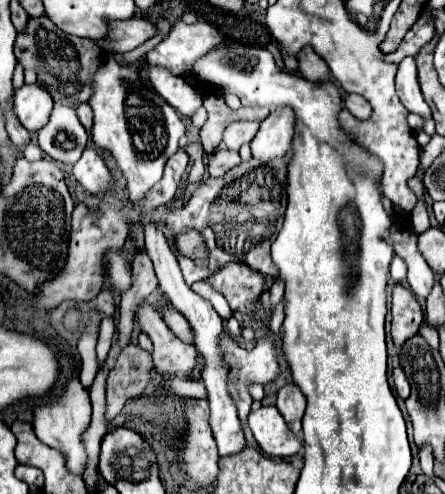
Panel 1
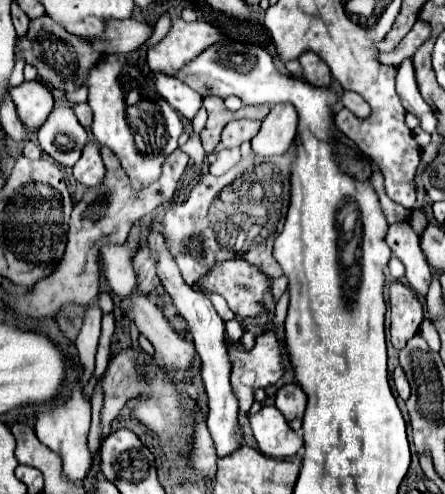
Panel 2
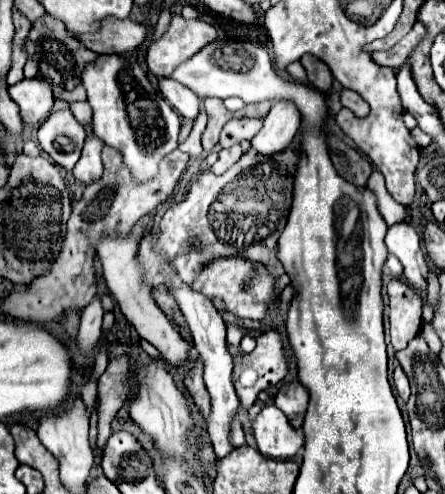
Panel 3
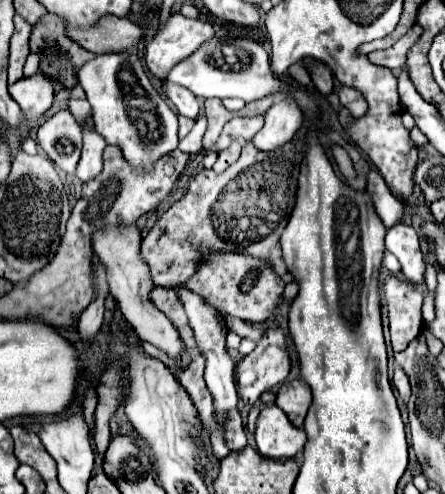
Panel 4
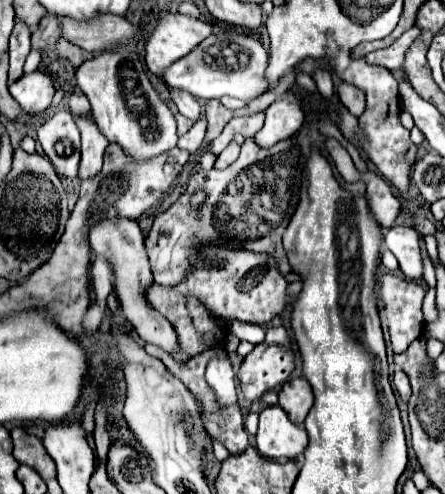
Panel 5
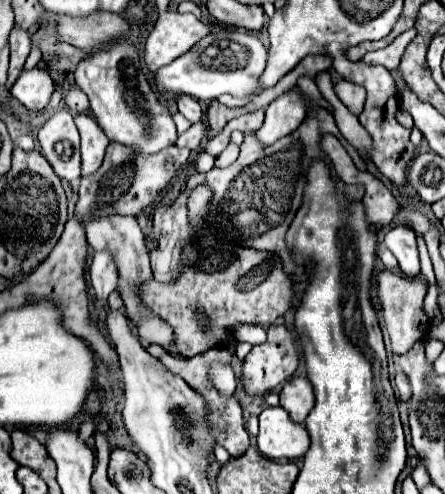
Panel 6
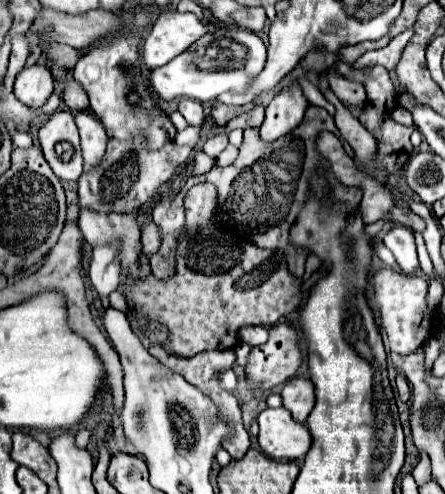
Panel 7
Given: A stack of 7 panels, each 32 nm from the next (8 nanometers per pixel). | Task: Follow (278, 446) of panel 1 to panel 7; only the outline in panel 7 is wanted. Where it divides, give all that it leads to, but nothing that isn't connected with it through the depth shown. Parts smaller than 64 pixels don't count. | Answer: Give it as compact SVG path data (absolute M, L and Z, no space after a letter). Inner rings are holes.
M266 408L258 416L260 450L270 458L298 460L310 450L312 436L308 428L296 422L286 408Z

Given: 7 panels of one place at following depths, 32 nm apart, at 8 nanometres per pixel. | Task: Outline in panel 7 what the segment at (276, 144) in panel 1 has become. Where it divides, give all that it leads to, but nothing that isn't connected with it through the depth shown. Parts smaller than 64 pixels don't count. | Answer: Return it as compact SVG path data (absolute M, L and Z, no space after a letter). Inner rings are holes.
M294 82L286 86L266 106L266 118L260 128L260 138L266 142L274 142L280 136L292 132L302 122L306 108L308 108L308 100L304 98L300 84Z

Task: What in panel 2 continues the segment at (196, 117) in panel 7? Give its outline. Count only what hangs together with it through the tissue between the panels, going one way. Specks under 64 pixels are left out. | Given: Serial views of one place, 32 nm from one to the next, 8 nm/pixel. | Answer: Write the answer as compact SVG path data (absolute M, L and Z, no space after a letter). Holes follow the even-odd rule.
M152 72L152 80L156 82L158 94L176 108L178 114L184 118L192 118L200 108L200 94L188 88L184 82L180 82L174 76L168 76L164 72Z

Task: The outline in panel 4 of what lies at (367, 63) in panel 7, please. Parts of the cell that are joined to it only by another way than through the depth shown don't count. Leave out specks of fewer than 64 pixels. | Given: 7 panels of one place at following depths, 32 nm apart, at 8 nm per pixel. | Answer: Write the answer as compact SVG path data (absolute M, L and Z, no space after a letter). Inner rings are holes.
M420 24L412 26L412 30L408 30L392 48L388 50L378 50L378 52L372 52L368 54L372 64L378 64L378 66L386 66L386 68L402 68L406 64L406 56L408 56L408 50L412 48L412 44L416 44L416 40L422 36L422 28Z

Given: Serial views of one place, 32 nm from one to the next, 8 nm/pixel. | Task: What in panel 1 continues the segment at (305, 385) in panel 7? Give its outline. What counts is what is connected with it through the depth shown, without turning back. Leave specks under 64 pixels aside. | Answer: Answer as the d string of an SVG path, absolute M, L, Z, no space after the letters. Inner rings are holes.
M286 384L278 392L276 408L284 416L286 424L290 426L290 430L294 434L300 434L300 430L302 430L302 416L304 416L304 408L306 408L306 398L304 398L304 394L300 392L300 388L296 384Z

